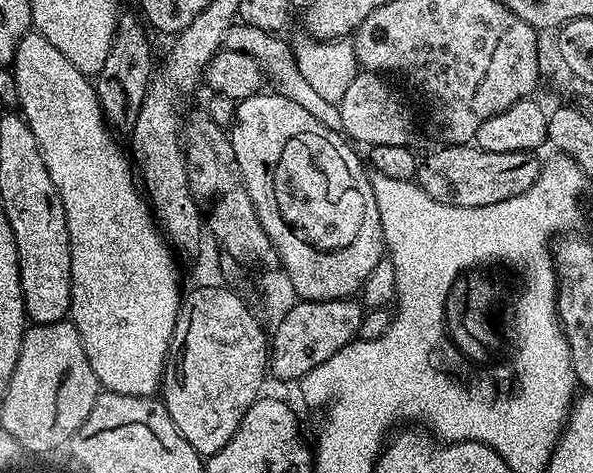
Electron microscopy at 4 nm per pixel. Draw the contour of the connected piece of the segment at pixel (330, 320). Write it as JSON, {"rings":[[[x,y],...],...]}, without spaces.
{"rings":[[[350,297],[329,301],[297,301],[269,340],[269,370],[272,377],[274,374],[281,380],[300,381],[312,368],[318,367],[356,339],[364,315],[362,305]]]}

